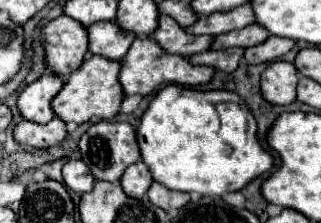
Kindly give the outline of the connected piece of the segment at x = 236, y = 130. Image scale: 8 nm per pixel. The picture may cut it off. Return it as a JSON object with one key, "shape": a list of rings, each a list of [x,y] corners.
{"shape":[[[166,85],[160,89],[144,111],[136,129],[136,141],[142,161],[148,165],[154,181],[164,183],[172,191],[196,191],[222,195],[226,191],[240,191],[254,177],[272,167],[272,155],[262,149],[256,139],[256,119],[248,105],[232,91],[198,91],[184,85]]]}

